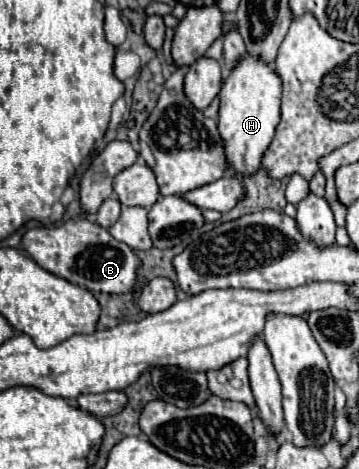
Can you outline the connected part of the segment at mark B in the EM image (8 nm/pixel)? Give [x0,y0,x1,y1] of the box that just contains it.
[21,218,139,294]

